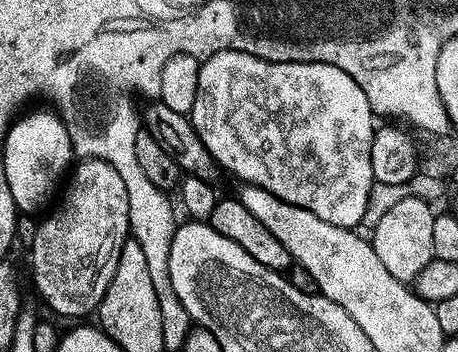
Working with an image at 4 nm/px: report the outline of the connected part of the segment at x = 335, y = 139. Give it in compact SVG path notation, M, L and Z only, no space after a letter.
M220 51L201 63L199 87L195 93L195 105L191 118L193 127L199 133L203 145L209 150L213 160L217 162L218 168L225 170L226 167L231 174L241 178L242 184L254 183L256 187L267 189L267 193L275 193L275 197L291 205L315 213L315 217L331 225L353 229L364 217L365 210L369 207L369 194L372 193L373 187L375 188L375 180L371 173L371 141L375 130L375 116L367 93L363 93L363 89L359 89L359 85L355 85L355 81L347 77L343 69L335 69L335 65L326 63L268 63L251 53Z

